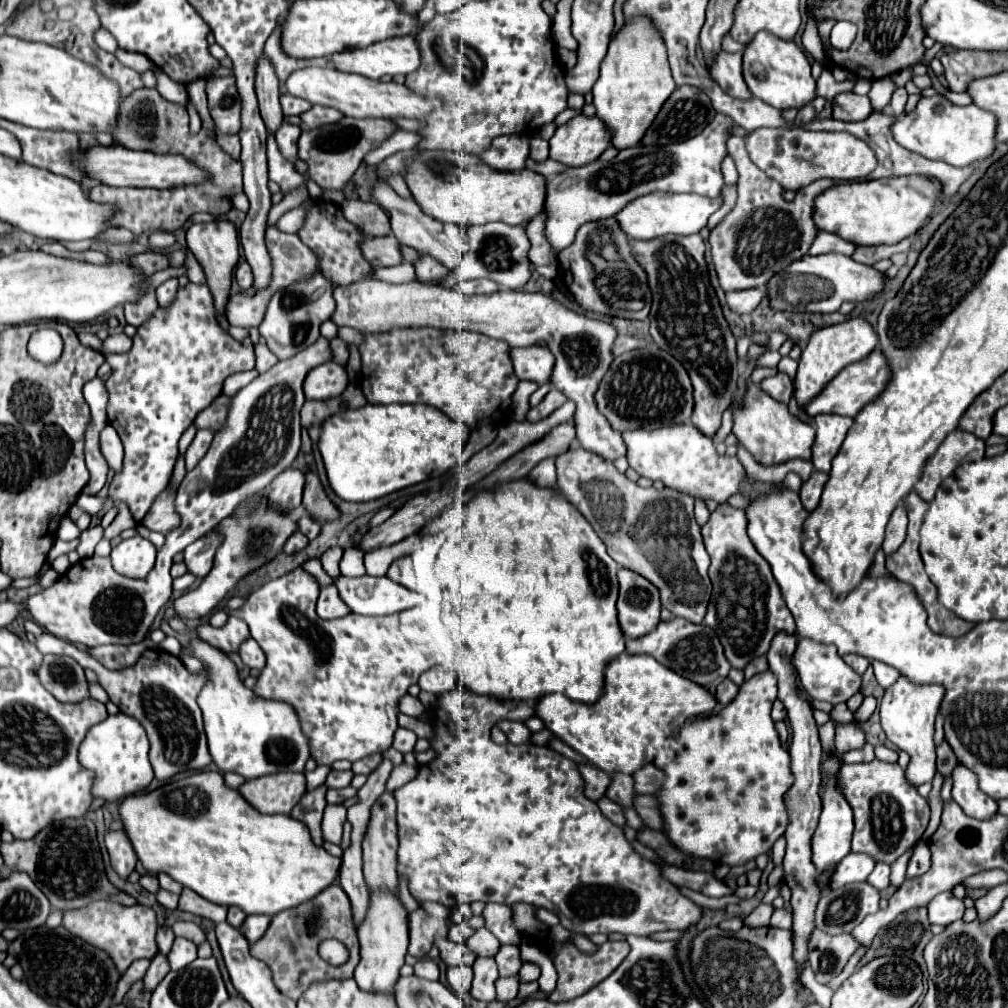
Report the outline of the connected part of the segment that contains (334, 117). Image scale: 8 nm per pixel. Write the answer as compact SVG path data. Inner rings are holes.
M313 106L309 112L301 114L303 128L317 128L317 126L323 126L323 124L333 124L341 118L343 118L341 112L327 108L327 106Z

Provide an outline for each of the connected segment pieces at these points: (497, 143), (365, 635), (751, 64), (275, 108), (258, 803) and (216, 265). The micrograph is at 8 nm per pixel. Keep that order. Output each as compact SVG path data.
M527 134L499 136L497 140L493 140L491 148L481 154L481 160L497 170L521 170L525 168L529 158L529 142L531 138Z
M297 568L277 580L271 580L267 582L265 586L261 586L259 590L255 590L245 606L241 610L231 610L227 606L223 610L228 615L241 616L245 618L245 622L249 624L249 630L251 630L251 636L257 640L257 644L263 648L265 656L267 656L267 664L265 668L261 670L261 674L257 676L257 682L255 682L255 688L253 692L259 696L259 698L265 698L265 700L279 700L279 702L285 702L289 706L295 708L297 716L299 716L299 722L301 722L301 730L305 732L307 740L309 740L309 750L311 750L311 758L317 762L317 766L331 766L333 762L337 760L349 760L349 762L357 762L365 756L371 756L375 752L385 752L387 748L391 748L393 744L393 734L397 730L397 714L399 714L399 700L407 694L407 688L411 684L417 684L419 680L419 674L423 674L425 670L437 666L441 662L441 656L439 656L439 650L437 646L441 648L441 634L435 634L433 628L425 628L421 620L425 620L421 616L421 608L409 608L405 612L399 612L395 616L381 616L381 618L375 618L375 616L359 616L359 614L349 614L345 618L339 618L339 620L321 620L315 612L315 604L317 604L317 580L305 572L303 568Z
M757 32L757 36L745 46L743 78L753 96L775 108L803 108L815 98L815 80L805 52L795 42L775 40L767 32Z
M263 54L255 64L255 92L259 100L259 112L269 132L275 132L283 120L283 112L279 106L279 80L273 70L271 60Z
M283 772L283 774L269 774L257 780L249 780L245 782L239 792L243 794L243 798L261 814L291 814L293 806L301 800L301 796L305 794L305 776L303 774L295 774L295 772Z
M205 222L205 224L193 224L187 230L187 246L189 250L195 254L195 258L199 260L199 264L205 270L207 276L207 286L213 292L215 298L215 308L219 312L225 312L225 304L227 304L227 296L229 296L229 286L231 286L231 272L239 260L239 238L237 238L237 230L231 222Z

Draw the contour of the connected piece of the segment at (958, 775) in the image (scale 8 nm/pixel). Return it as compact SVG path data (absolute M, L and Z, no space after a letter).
M957 764L953 770L953 800L965 810L967 816L987 820L997 814L997 802L985 796L977 784L977 774Z

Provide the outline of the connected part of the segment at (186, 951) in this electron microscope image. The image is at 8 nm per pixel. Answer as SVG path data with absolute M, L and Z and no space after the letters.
M175 938L171 952L167 954L171 970L181 970L197 958L197 946L185 938Z

